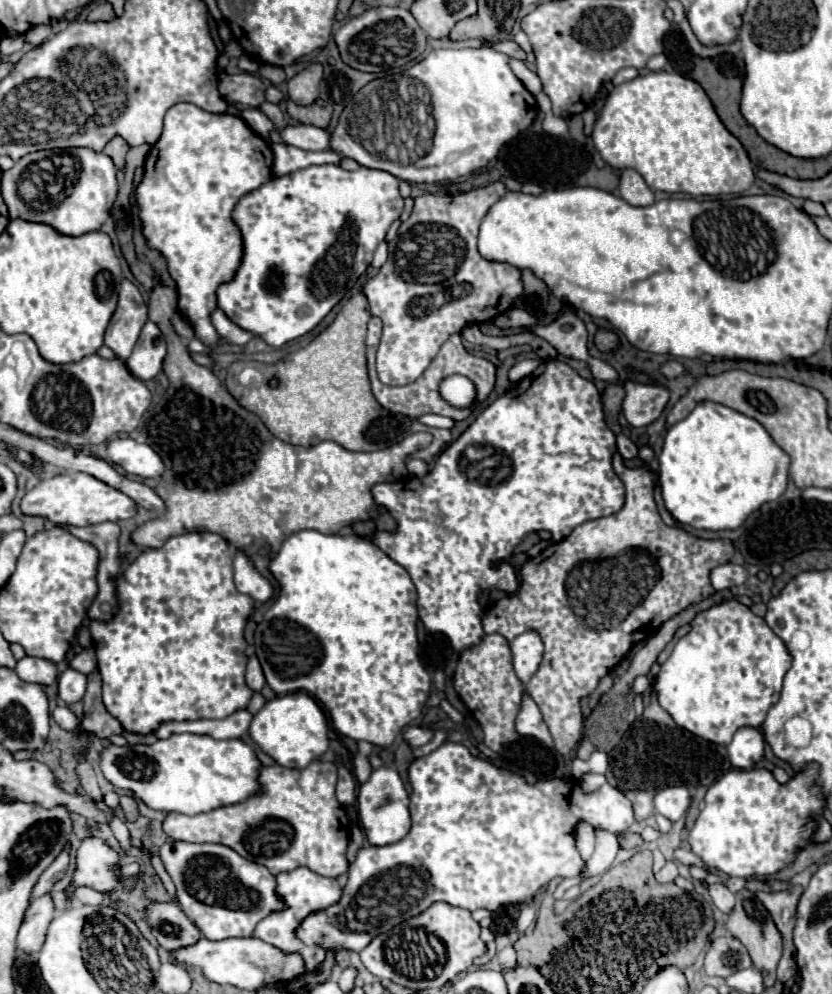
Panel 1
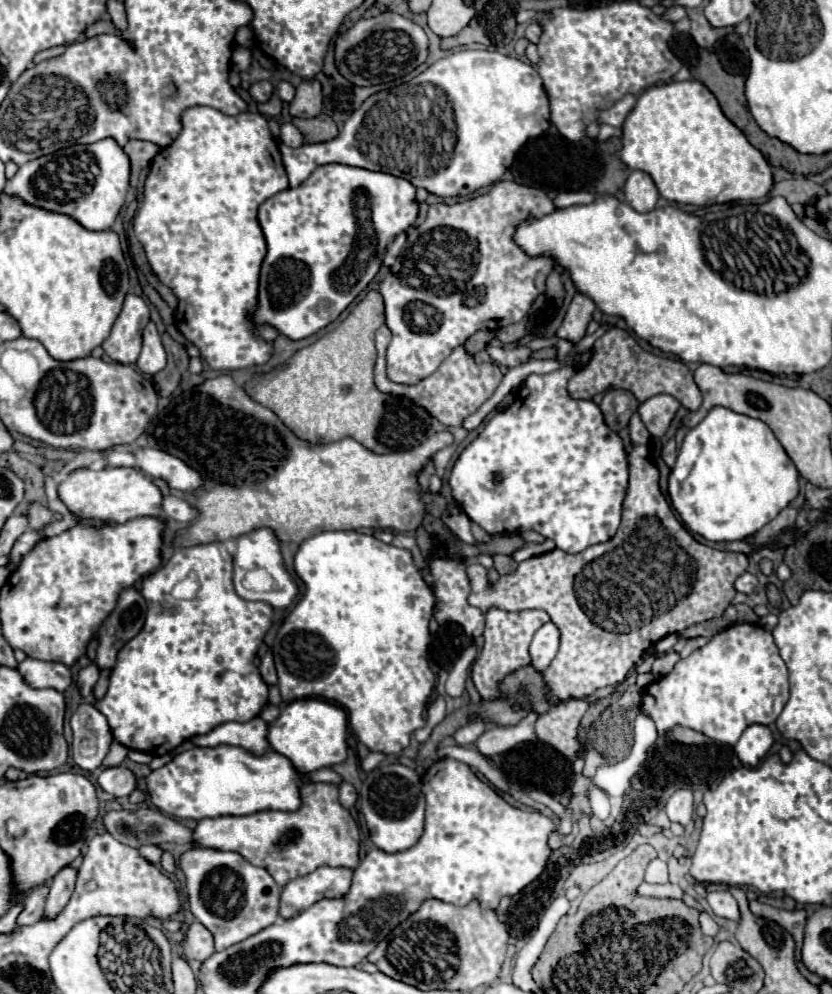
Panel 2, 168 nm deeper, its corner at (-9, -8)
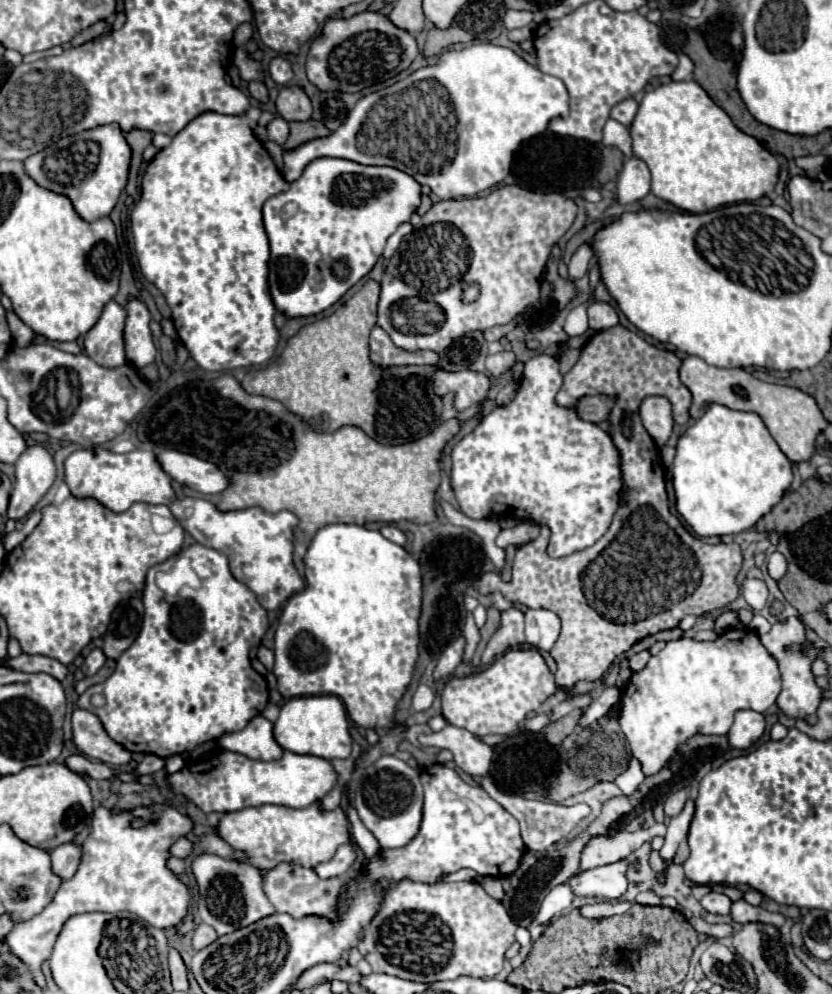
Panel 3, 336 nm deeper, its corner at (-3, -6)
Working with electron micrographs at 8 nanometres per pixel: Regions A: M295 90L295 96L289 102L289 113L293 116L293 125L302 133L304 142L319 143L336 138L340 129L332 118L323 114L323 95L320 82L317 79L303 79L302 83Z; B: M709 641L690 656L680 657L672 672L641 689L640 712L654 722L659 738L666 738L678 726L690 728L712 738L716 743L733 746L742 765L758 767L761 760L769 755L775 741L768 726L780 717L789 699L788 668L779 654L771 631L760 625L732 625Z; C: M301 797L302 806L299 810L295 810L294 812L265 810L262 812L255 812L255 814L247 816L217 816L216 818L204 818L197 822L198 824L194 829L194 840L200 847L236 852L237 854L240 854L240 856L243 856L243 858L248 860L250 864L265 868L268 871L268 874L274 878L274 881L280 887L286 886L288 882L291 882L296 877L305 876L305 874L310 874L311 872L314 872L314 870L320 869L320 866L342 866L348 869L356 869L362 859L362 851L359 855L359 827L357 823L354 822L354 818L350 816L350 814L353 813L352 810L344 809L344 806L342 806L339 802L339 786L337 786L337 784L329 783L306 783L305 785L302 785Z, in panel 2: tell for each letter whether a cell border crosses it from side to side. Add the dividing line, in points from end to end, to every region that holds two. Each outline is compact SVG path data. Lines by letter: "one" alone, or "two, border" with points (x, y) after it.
A: two, border (322, 113), (309, 118), (293, 117)
B: two, border (767, 726), (762, 723), (751, 723), (741, 732), (733, 747)
C: one

